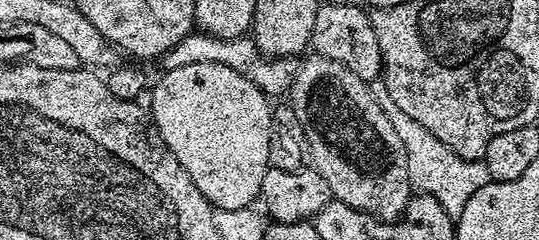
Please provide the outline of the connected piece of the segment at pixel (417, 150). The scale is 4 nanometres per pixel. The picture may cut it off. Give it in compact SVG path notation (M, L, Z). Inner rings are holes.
M387 92L377 93L376 99L390 116L394 132L398 132L398 137L402 139L402 148L406 148L406 168L413 187L421 194L436 198L453 220L459 218L462 208L466 208L466 200L470 200L470 196L474 196L474 192L478 192L478 188L482 188L490 180L483 161L471 162L446 148L446 144L442 144L442 140L434 136L434 132L428 132L426 128L422 128L422 124L418 124L418 120L406 116L406 112L402 112L398 104L390 100Z

